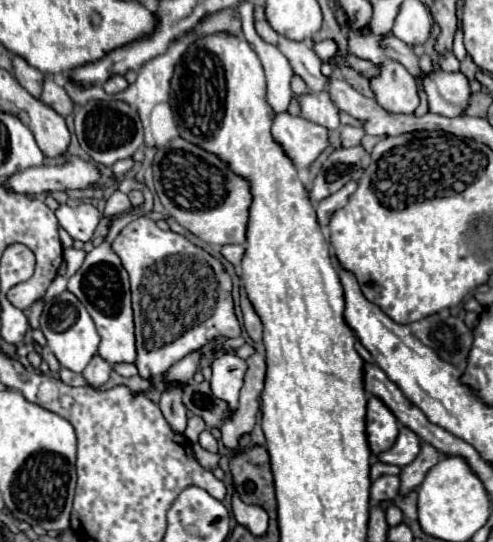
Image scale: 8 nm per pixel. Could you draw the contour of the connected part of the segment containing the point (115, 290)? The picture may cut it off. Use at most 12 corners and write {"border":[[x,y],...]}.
{"border":[[114,229],[68,279],[110,365],[136,361],[128,273]]}

